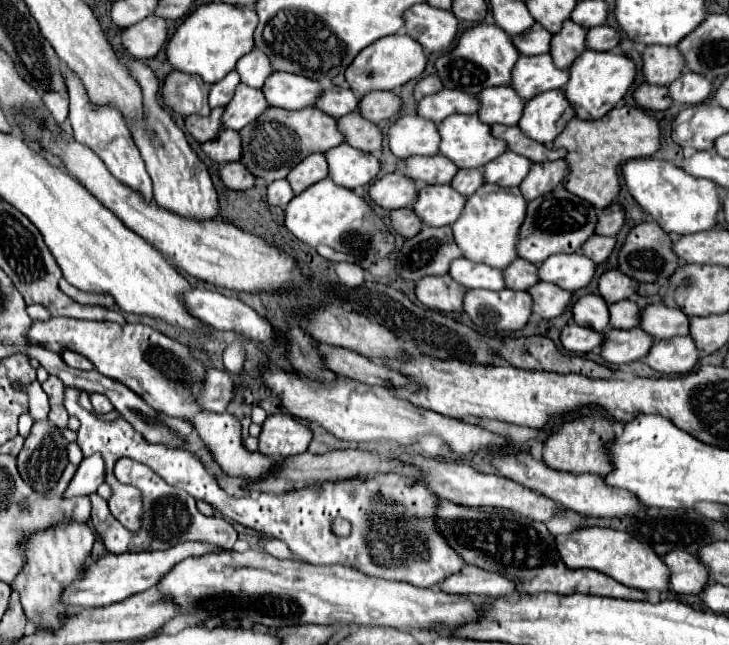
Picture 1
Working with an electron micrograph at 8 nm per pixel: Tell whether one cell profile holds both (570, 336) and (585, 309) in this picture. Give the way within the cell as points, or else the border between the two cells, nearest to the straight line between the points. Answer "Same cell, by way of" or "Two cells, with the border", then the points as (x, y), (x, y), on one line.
Two cells, with the border (575, 323), (577, 325), (580, 325), (581, 327), (591, 328), (594, 329), (596, 332), (604, 334)

